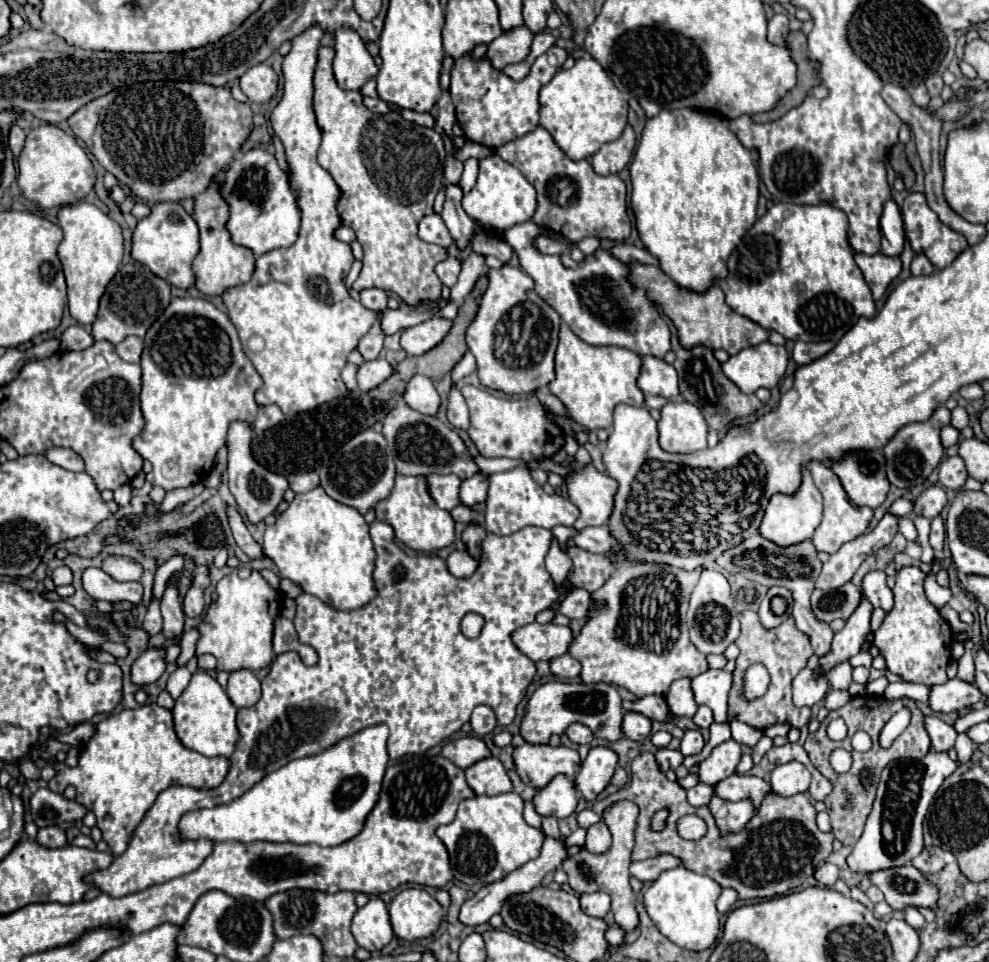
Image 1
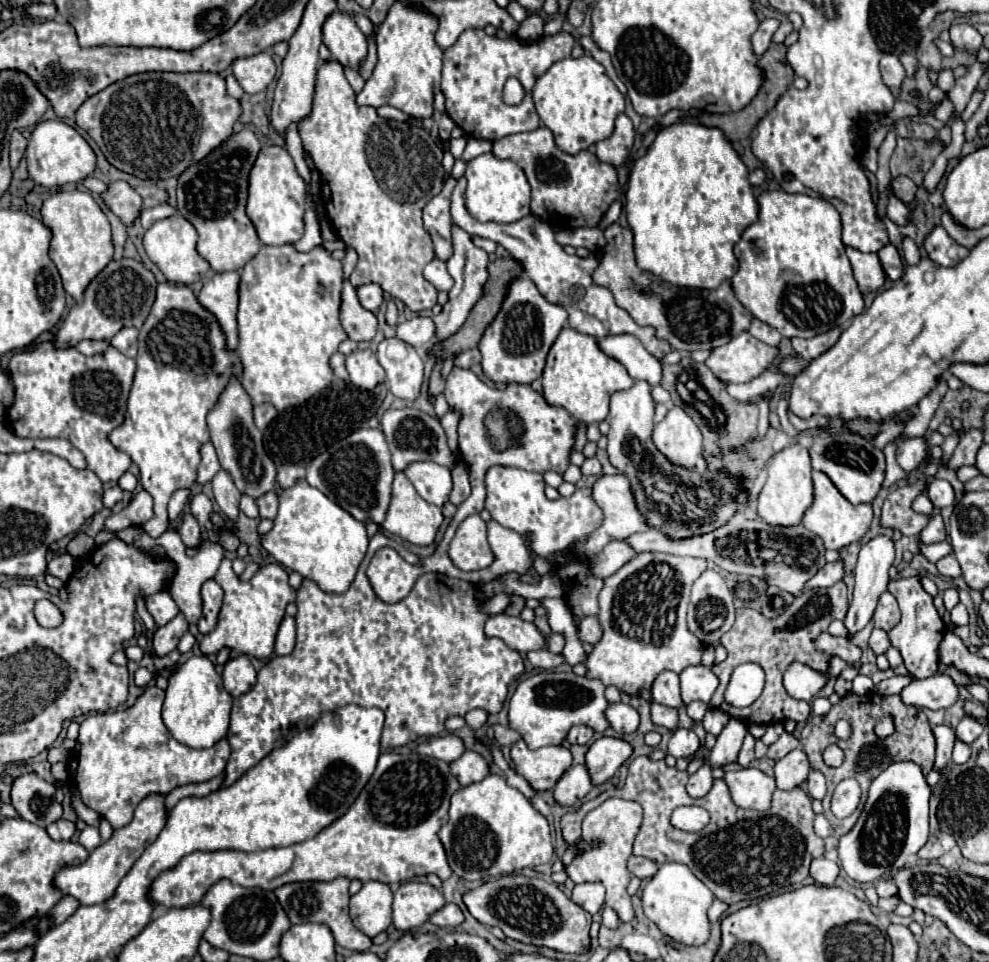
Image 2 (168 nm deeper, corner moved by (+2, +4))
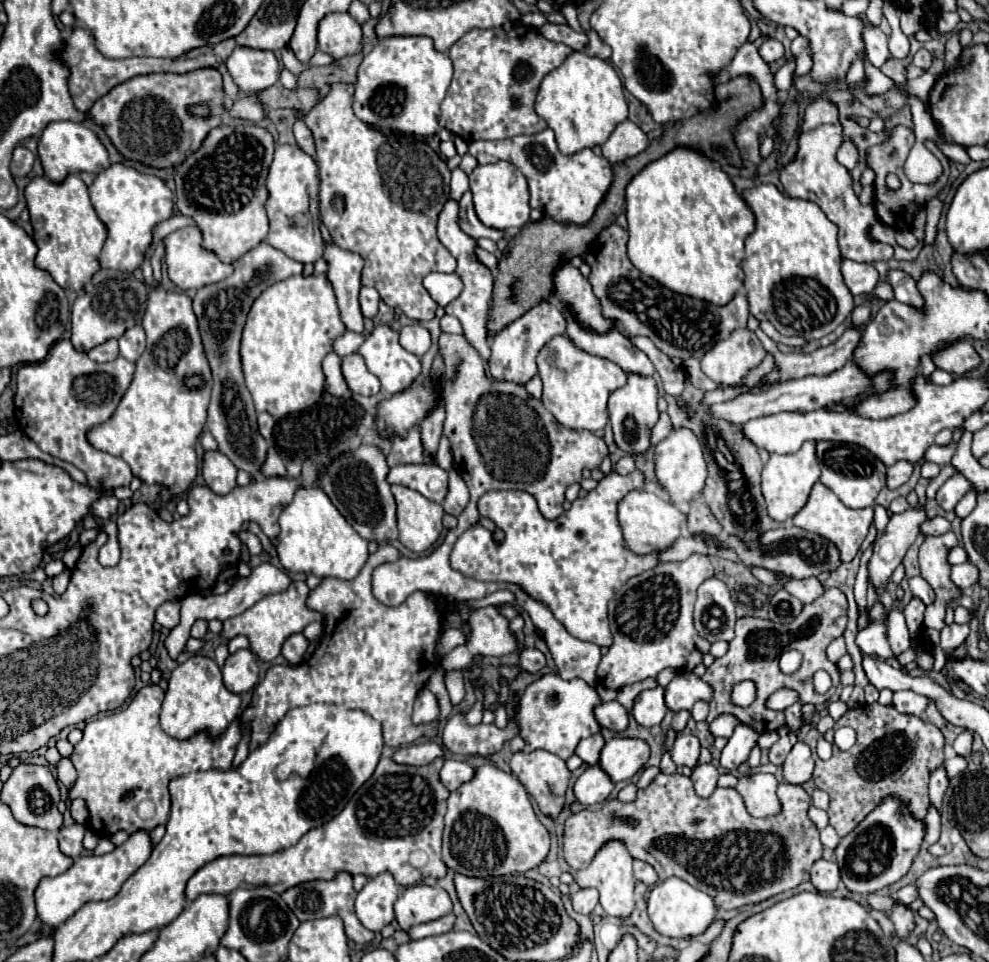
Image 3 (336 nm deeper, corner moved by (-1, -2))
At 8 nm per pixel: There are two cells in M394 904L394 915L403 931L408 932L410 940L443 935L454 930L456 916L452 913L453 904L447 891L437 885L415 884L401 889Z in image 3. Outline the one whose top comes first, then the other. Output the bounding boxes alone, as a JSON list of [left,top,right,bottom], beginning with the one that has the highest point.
[[394,884,453,931],[408,912,456,940]]

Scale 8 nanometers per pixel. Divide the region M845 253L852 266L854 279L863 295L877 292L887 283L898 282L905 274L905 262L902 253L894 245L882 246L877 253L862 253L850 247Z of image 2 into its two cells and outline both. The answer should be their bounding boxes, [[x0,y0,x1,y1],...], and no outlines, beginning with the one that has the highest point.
[[878,242,905,283],[845,247,888,295]]

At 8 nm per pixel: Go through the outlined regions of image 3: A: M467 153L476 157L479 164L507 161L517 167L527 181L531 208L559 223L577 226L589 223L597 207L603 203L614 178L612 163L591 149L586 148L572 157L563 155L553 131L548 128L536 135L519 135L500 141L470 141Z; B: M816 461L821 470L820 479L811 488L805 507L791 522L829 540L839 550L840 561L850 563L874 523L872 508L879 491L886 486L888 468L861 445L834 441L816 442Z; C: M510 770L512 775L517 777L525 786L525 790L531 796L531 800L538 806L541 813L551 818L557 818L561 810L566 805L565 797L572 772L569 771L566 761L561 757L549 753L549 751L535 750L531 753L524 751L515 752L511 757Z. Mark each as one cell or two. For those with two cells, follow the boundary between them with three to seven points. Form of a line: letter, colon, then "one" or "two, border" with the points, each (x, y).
A: one
B: two, border (818, 480), (847, 506), (851, 508), (872, 507)
C: one

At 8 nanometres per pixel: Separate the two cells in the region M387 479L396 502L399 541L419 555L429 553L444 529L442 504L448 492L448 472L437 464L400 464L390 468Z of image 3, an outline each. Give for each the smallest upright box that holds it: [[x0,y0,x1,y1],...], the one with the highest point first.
[[387,464,448,504],[391,484,444,555]]

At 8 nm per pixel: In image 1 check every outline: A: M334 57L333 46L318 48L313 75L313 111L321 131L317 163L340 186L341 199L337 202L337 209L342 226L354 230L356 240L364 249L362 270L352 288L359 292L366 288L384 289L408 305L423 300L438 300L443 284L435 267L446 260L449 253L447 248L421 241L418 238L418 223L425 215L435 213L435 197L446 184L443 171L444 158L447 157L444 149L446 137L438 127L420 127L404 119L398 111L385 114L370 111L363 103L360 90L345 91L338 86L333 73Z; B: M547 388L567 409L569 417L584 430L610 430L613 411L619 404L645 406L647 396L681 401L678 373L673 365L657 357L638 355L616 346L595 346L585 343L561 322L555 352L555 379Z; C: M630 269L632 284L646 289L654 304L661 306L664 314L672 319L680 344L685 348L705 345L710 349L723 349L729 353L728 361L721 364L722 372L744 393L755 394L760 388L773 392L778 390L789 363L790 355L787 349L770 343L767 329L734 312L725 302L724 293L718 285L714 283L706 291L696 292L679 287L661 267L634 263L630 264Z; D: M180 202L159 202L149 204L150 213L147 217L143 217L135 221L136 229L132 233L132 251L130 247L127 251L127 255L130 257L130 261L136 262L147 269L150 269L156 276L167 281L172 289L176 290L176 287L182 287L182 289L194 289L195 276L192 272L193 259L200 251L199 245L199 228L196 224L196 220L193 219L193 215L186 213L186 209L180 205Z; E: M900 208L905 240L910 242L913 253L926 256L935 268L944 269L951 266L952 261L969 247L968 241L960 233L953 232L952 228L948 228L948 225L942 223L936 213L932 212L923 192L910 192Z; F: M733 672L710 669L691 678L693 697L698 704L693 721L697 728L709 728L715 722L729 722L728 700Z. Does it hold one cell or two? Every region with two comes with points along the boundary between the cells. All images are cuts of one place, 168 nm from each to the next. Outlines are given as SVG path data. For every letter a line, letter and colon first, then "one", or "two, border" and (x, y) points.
A: one
B: two, border (642, 357), (641, 369), (636, 384), (646, 396)
C: two, border (767, 341), (764, 340), (757, 344), (746, 346), (730, 356)
D: one
E: one
F: two, border (698, 706), (705, 704), (711, 710), (715, 721)

